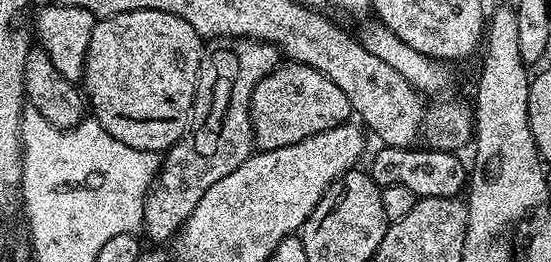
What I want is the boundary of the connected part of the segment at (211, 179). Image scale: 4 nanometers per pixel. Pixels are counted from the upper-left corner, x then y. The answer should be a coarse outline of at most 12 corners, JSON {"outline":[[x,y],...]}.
{"outline":[[204,43],[187,131],[147,192],[142,231],[170,241],[209,186],[256,151],[255,84],[274,44]]}

